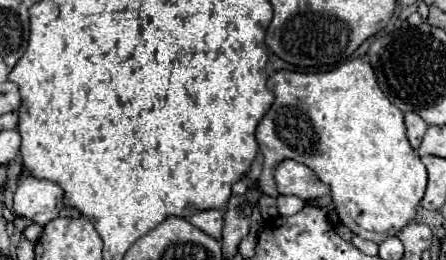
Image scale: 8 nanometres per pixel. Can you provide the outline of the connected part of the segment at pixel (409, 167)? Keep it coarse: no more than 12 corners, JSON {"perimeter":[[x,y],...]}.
{"perimeter":[[355,58],[281,70],[257,126],[263,192],[293,158],[377,244],[417,214],[427,168]]}

